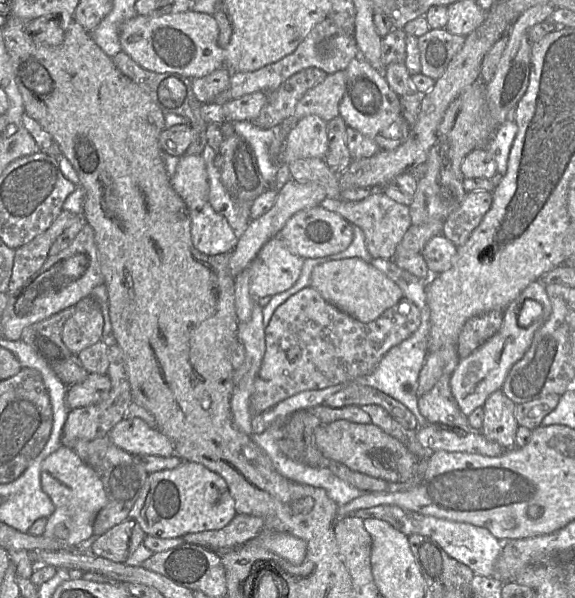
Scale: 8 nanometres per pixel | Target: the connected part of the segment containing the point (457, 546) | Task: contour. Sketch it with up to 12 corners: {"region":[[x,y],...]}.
{"region":[[395,505],[351,516],[435,540],[475,575],[496,576],[504,542],[488,529]]}

